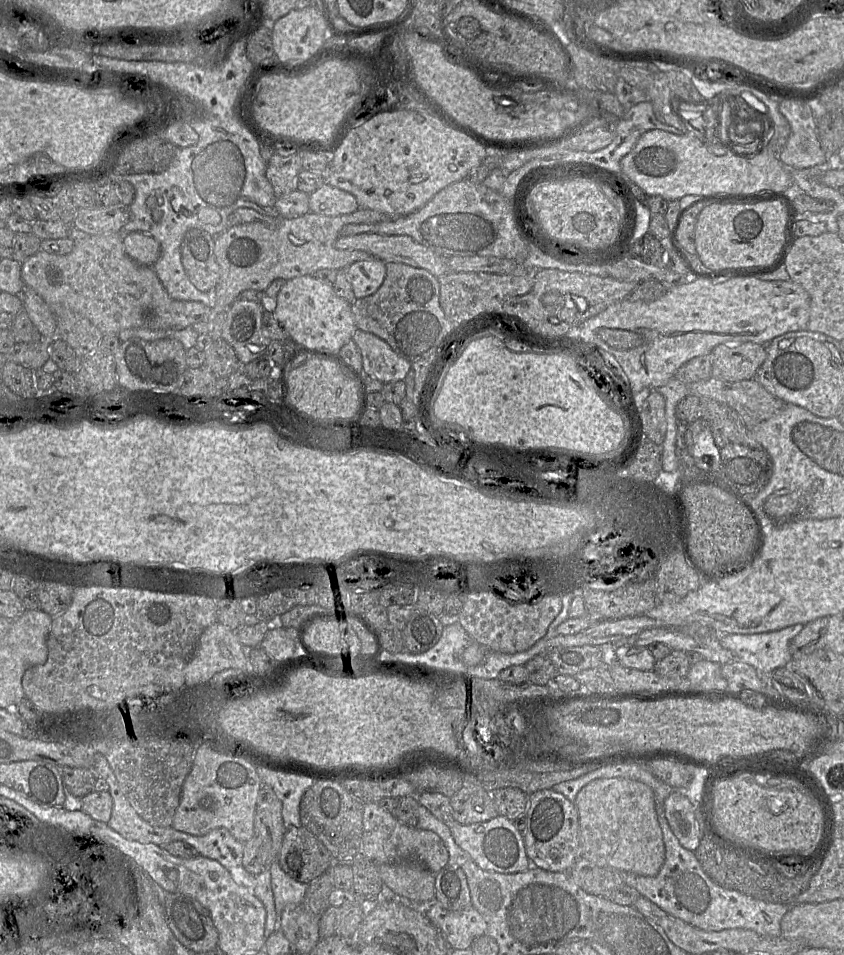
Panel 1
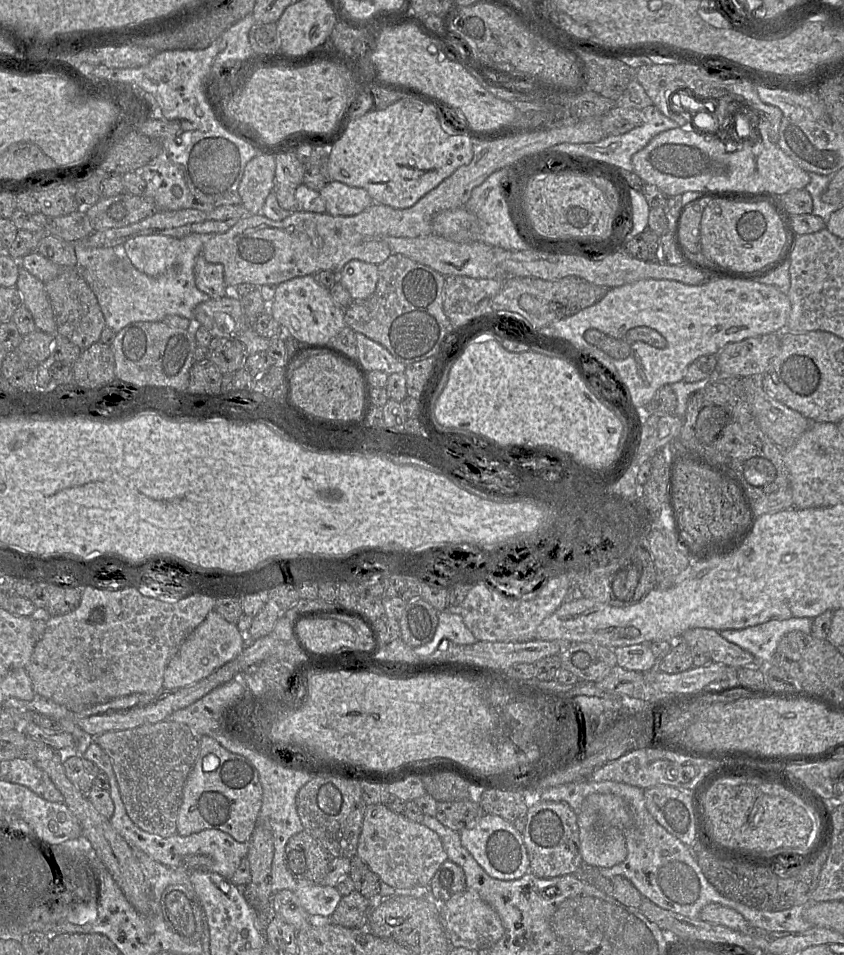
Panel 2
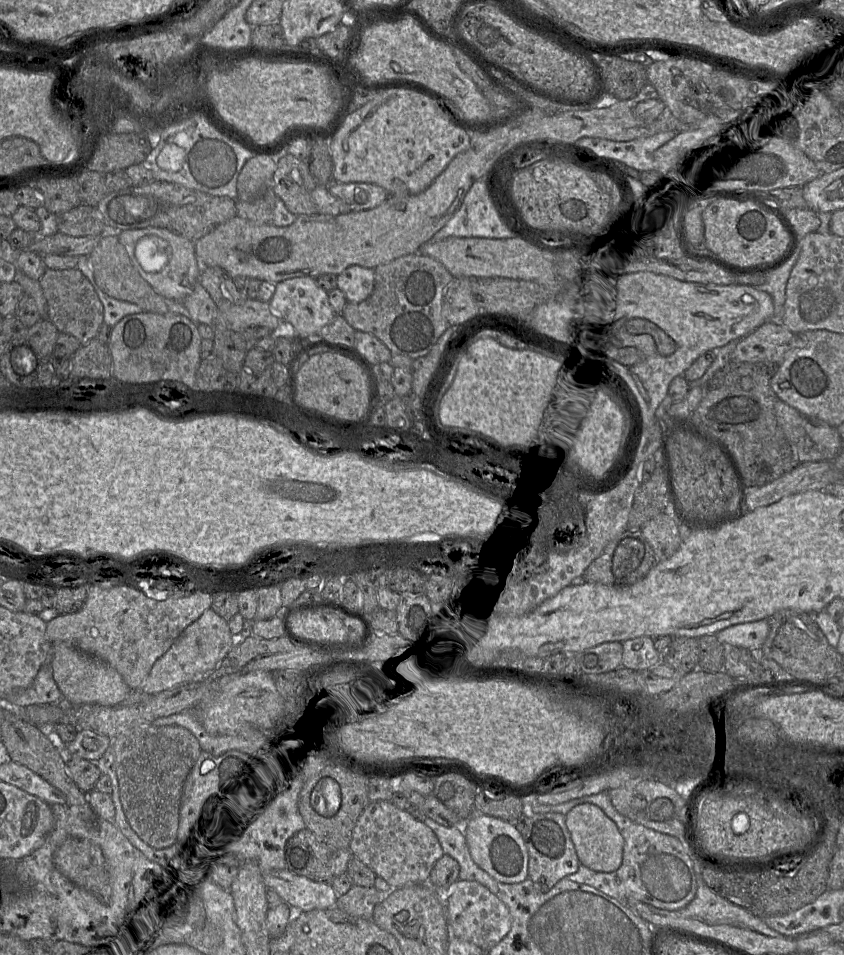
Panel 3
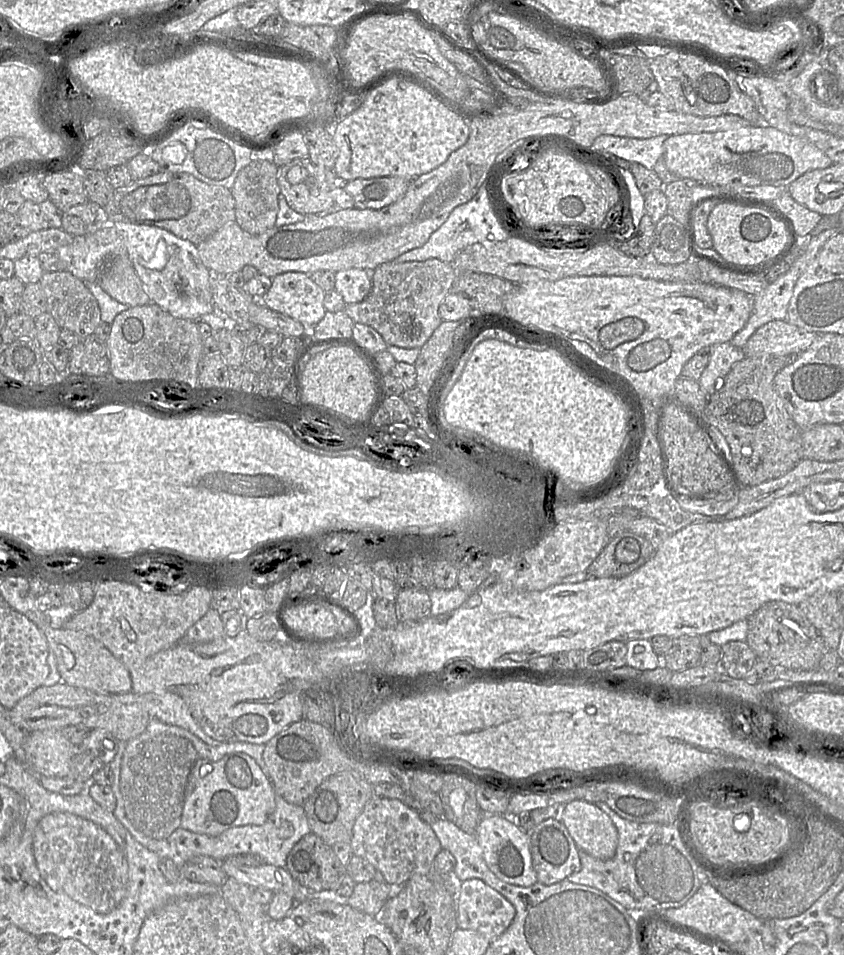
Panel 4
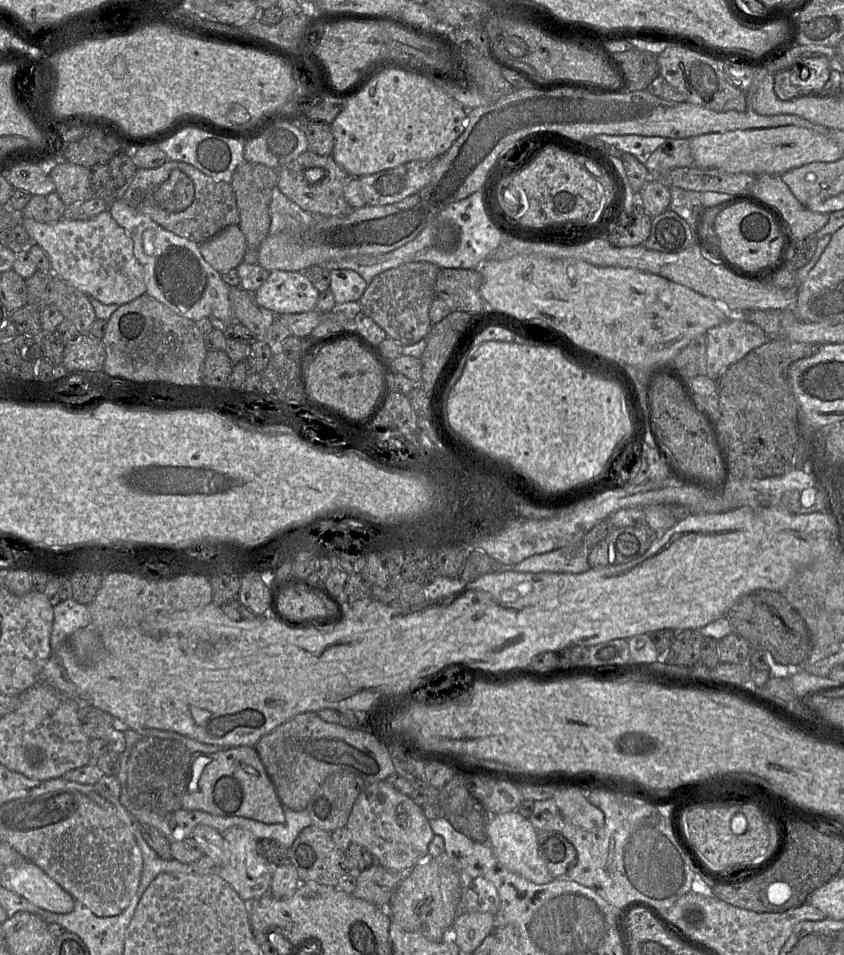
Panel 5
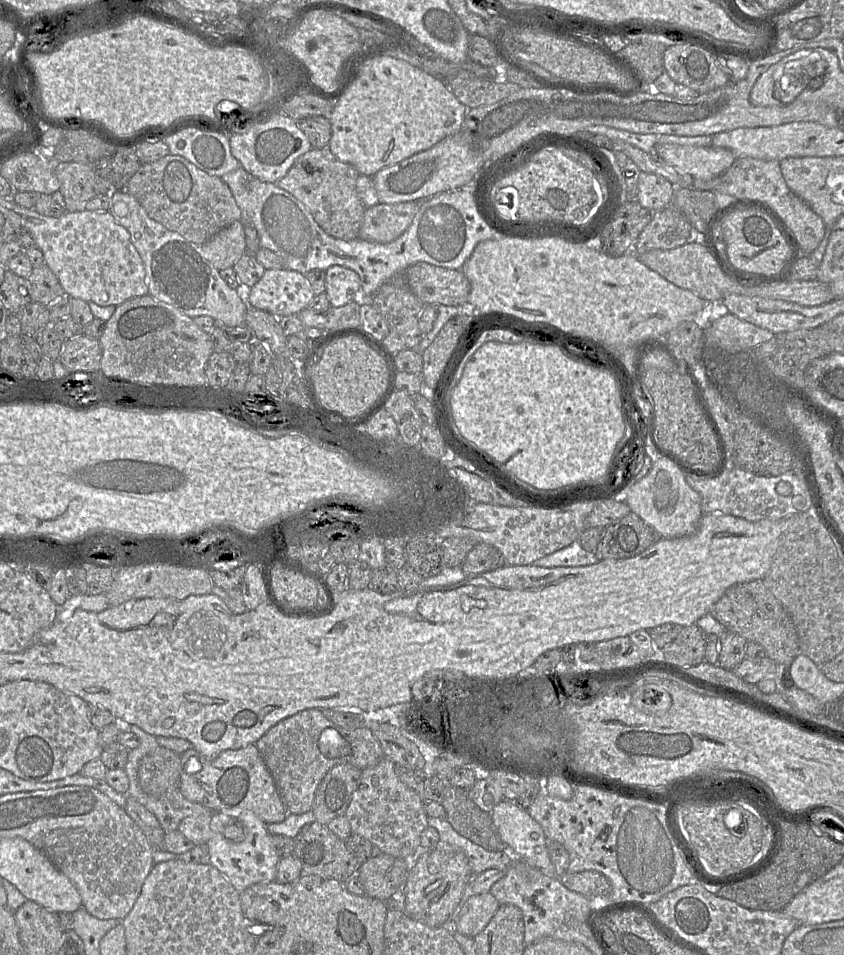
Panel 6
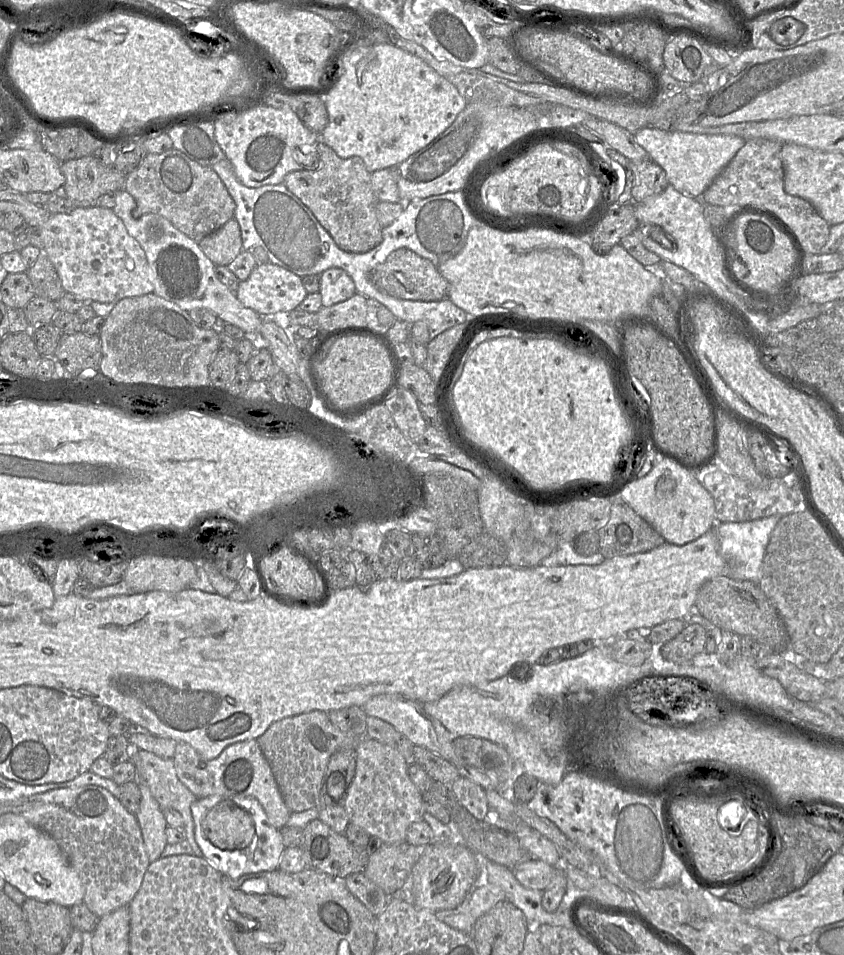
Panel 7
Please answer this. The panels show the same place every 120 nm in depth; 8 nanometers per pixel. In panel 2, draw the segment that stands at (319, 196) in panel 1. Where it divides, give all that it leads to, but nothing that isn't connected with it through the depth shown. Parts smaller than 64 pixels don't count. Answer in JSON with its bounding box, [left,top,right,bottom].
[319,181,373,216]

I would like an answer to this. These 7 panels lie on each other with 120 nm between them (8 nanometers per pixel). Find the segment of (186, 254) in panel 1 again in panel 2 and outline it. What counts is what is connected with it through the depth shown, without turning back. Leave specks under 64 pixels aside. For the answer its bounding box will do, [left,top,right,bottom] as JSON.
[194,254,231,298]

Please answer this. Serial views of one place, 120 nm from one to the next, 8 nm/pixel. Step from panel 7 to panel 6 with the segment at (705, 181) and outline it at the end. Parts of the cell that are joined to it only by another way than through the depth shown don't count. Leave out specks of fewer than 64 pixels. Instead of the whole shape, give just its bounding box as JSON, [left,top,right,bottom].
[655,144,736,180]

